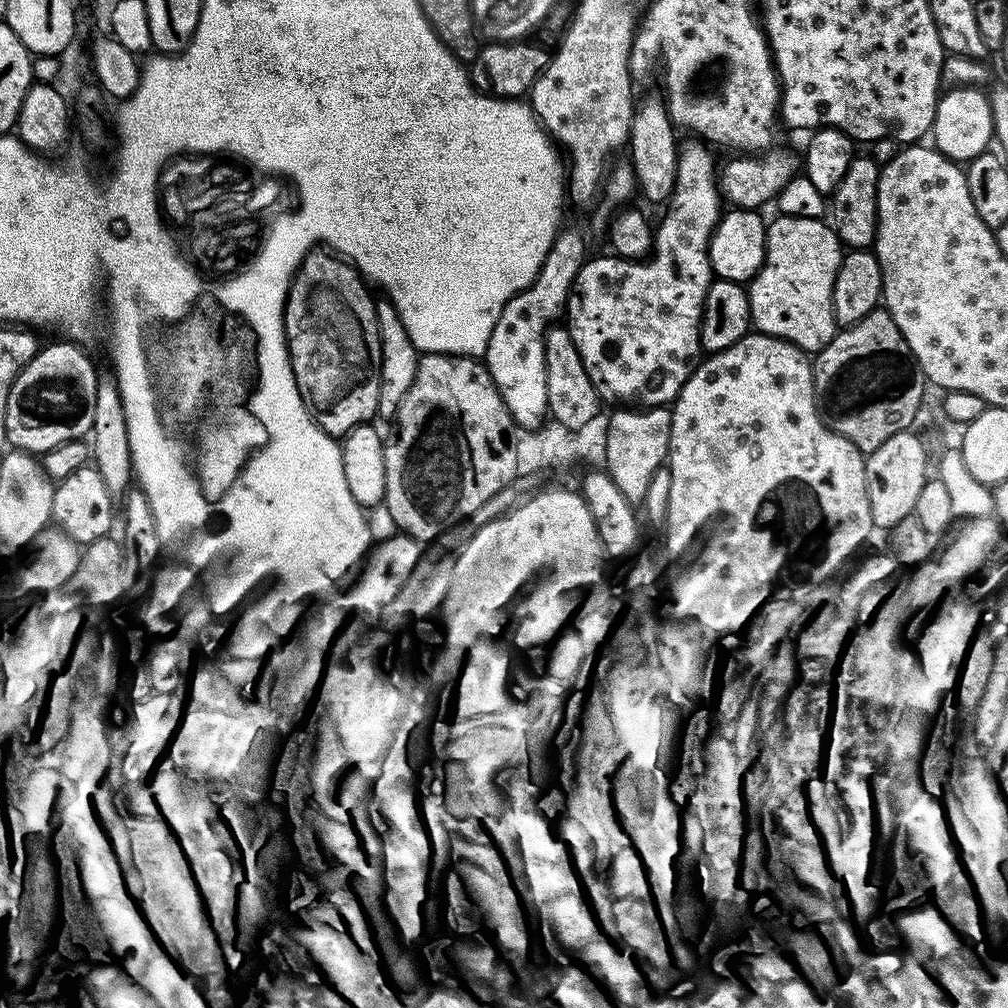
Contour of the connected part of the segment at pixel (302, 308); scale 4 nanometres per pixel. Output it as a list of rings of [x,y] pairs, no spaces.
[[[313,250],[305,256],[304,261],[300,263],[300,269],[292,277],[292,284],[288,288],[288,300],[284,303],[284,339],[288,341],[288,357],[292,363],[292,373],[296,379],[300,397],[304,400],[308,412],[312,414],[312,418],[316,421],[318,427],[326,435],[333,438],[347,437],[348,433],[355,430],[358,425],[369,423],[373,419],[371,416],[375,417],[378,413],[380,370],[374,370],[372,372],[374,376],[370,376],[370,380],[374,380],[374,384],[370,384],[370,386],[366,384],[366,364],[380,362],[382,358],[382,350],[380,349],[380,324],[376,320],[376,300],[368,291],[370,291],[370,288],[364,277],[347,260],[328,250]]]

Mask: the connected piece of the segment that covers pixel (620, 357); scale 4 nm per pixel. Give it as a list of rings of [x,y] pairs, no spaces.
[[[688,138],[679,145],[673,190],[666,201],[668,209],[660,225],[655,225],[652,251],[647,258],[625,260],[615,254],[596,256],[593,260],[591,257],[585,259],[574,278],[566,305],[566,327],[601,401],[617,400],[620,406],[644,408],[671,405],[701,359],[700,319],[708,287],[714,279],[712,263],[708,261],[708,243],[722,215],[718,163],[711,151],[707,143],[696,138]]]

